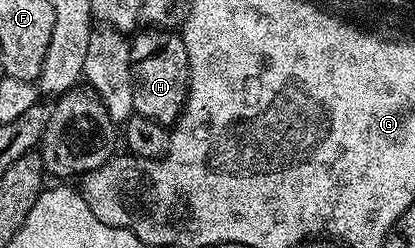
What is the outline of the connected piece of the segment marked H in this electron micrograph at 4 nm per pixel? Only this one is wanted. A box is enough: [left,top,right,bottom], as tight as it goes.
[130,29,188,125]

